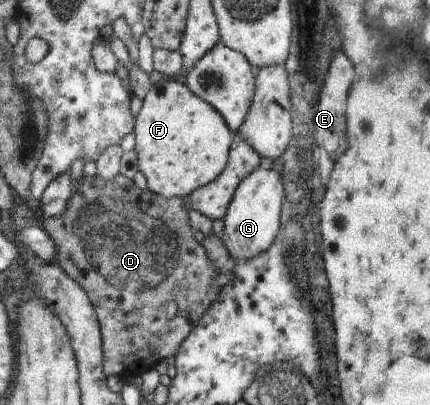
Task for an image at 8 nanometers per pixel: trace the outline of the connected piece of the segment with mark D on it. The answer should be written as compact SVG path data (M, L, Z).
M97 173L93 176L84 175L76 185L76 190L68 201L65 210L60 215L42 218L39 220L39 224L56 244L58 265L74 281L78 282L78 285L82 286L82 289L89 294L93 305L98 305L97 317L102 317L101 341L106 341L106 375L122 375L123 378L136 377L141 375L142 371L148 371L150 367L154 367L156 361L160 362L164 357L176 356L185 341L185 337L196 329L201 317L208 311L213 301L217 300L218 292L221 292L221 287L226 284L228 277L221 275L216 281L216 275L220 271L212 266L211 261L206 256L204 246L197 239L194 239L192 227L190 227L191 223L188 223L188 211L182 203L182 198L167 198L155 194L147 187L140 189L133 180L122 174L118 174L108 181L97 176Z

